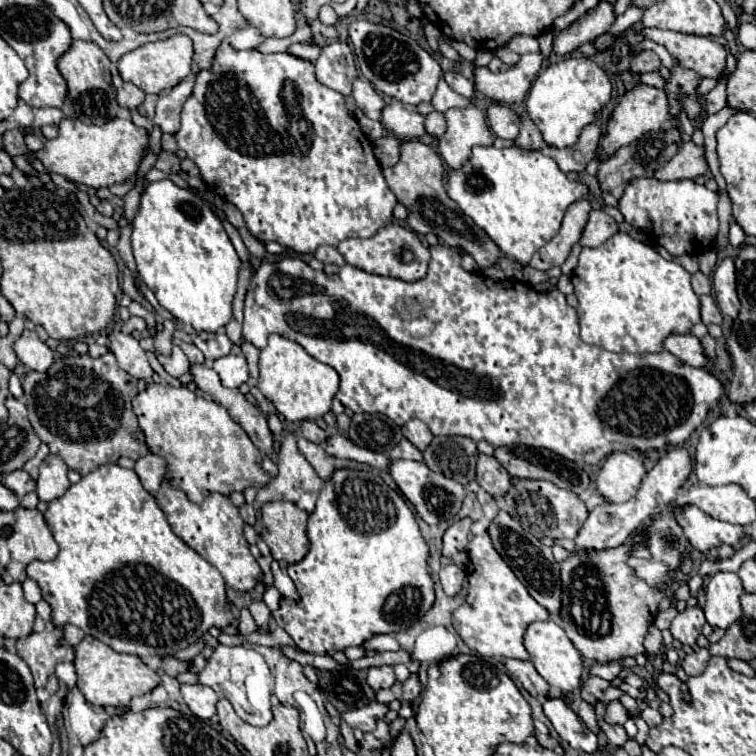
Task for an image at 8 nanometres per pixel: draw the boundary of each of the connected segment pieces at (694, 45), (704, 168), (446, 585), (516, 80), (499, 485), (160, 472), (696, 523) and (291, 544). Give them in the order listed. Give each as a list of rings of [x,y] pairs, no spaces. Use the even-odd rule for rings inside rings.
[[[642,28],[642,34],[644,38],[662,44],[682,68],[694,70],[700,78],[718,80],[726,68],[726,48],[714,38],[660,28]]]
[[[684,142],[676,156],[660,170],[656,170],[654,178],[658,180],[692,180],[708,172],[708,162],[704,156],[704,146],[696,146],[694,142]]]
[[[448,564],[440,570],[440,584],[448,596],[456,596],[462,590],[464,578],[466,578],[466,574],[454,564]]]
[[[522,54],[520,62],[504,72],[490,72],[488,66],[476,66],[474,70],[474,88],[486,98],[500,104],[516,104],[526,98],[530,84],[538,74],[538,54]]]
[[[480,454],[476,466],[476,480],[478,484],[492,496],[506,496],[512,486],[510,474],[500,466],[500,462],[492,456]]]
[[[146,454],[144,458],[136,460],[136,466],[134,466],[134,472],[138,474],[142,486],[154,496],[160,488],[160,482],[162,482],[162,476],[164,476],[164,460],[154,456],[154,454]]]
[[[686,506],[684,510],[680,510],[676,514],[676,520],[684,528],[684,534],[690,544],[700,552],[708,552],[710,548],[718,548],[720,544],[736,548],[746,538],[744,526],[714,520],[700,512],[696,506]]]
[[[286,500],[262,506],[262,540],[268,544],[272,558],[282,566],[300,562],[310,550],[306,520],[308,514]]]

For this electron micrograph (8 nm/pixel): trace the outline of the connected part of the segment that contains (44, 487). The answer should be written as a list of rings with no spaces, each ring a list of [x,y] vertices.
[[[54,454],[46,456],[46,460],[40,464],[40,476],[36,482],[38,498],[44,502],[52,502],[60,498],[70,488],[70,480],[66,474],[68,468],[60,456]]]

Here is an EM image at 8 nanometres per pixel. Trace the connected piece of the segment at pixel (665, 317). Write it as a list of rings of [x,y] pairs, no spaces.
[[[616,232],[598,248],[582,248],[580,264],[572,274],[574,294],[578,298],[580,338],[586,344],[600,346],[608,352],[662,352],[662,342],[670,334],[690,334],[692,326],[700,322],[700,298],[690,286],[690,274],[676,262],[664,260],[652,246]]]

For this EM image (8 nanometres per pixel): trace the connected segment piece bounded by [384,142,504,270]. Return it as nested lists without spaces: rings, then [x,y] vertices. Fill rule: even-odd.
[[[404,142],[400,162],[392,168],[384,168],[384,178],[390,186],[390,190],[396,194],[398,202],[408,208],[410,214],[406,218],[406,226],[412,232],[416,232],[420,236],[424,236],[428,232],[436,234],[442,244],[470,254],[476,260],[476,264],[480,266],[480,270],[486,270],[486,268],[498,264],[498,260],[504,256],[500,252],[500,248],[488,238],[488,234],[484,234],[484,230],[480,230],[472,222],[472,218],[468,218],[460,210],[460,206],[456,206],[456,202],[452,202],[452,198],[448,198],[448,194],[444,190],[444,164],[434,148],[430,148],[422,142]]]

